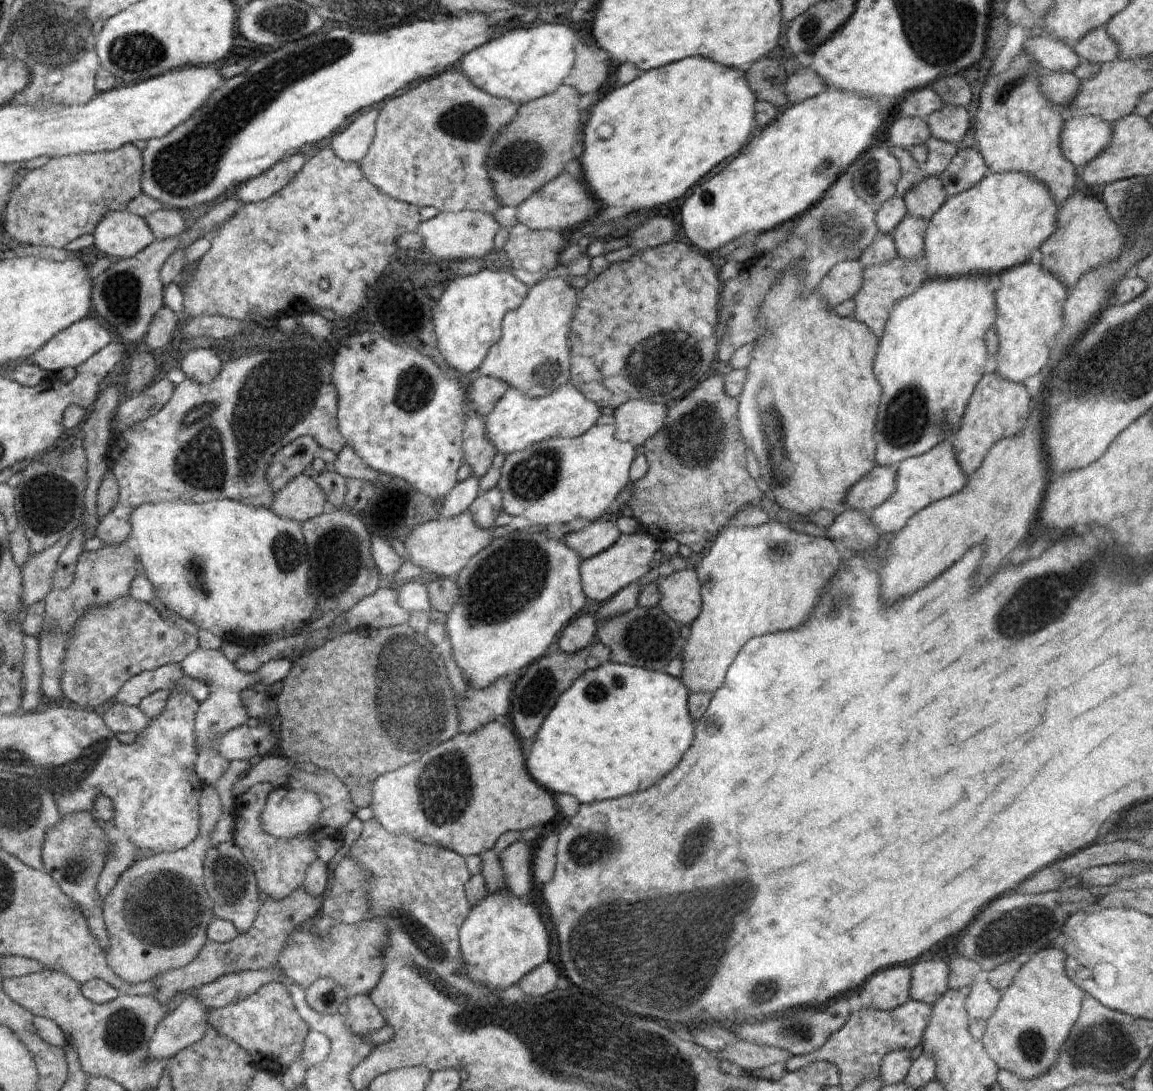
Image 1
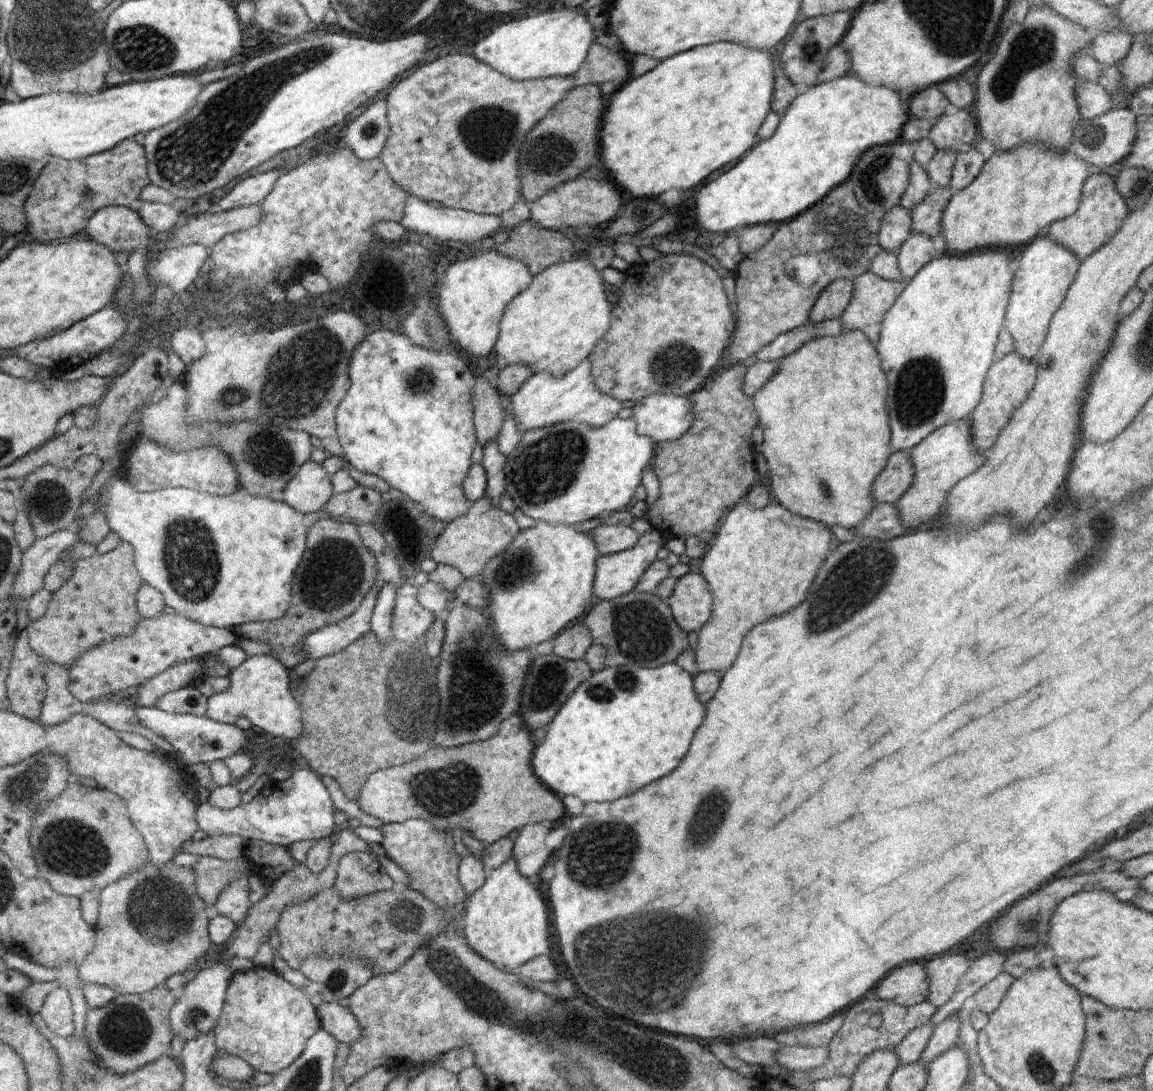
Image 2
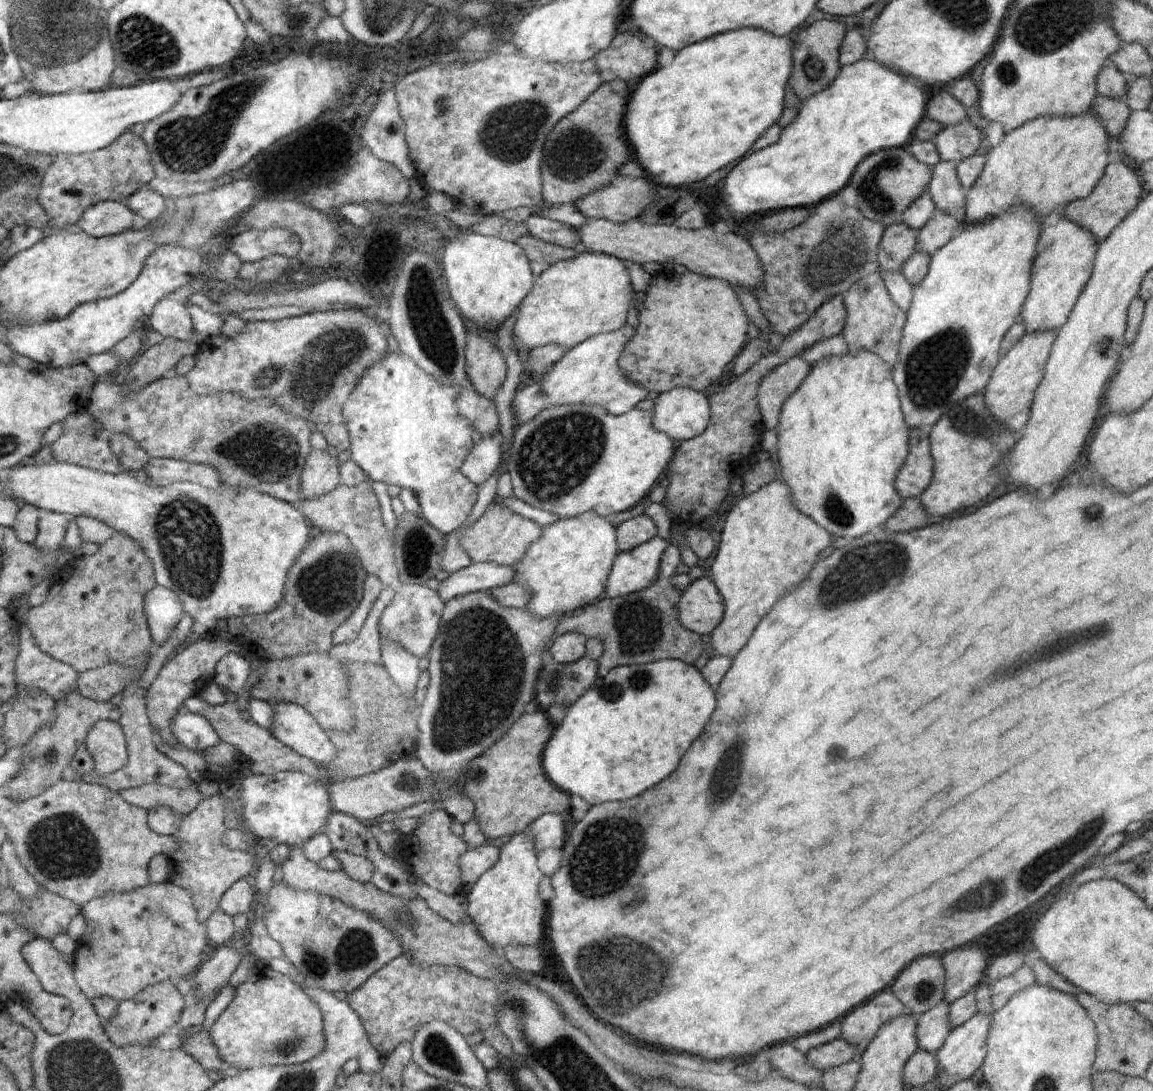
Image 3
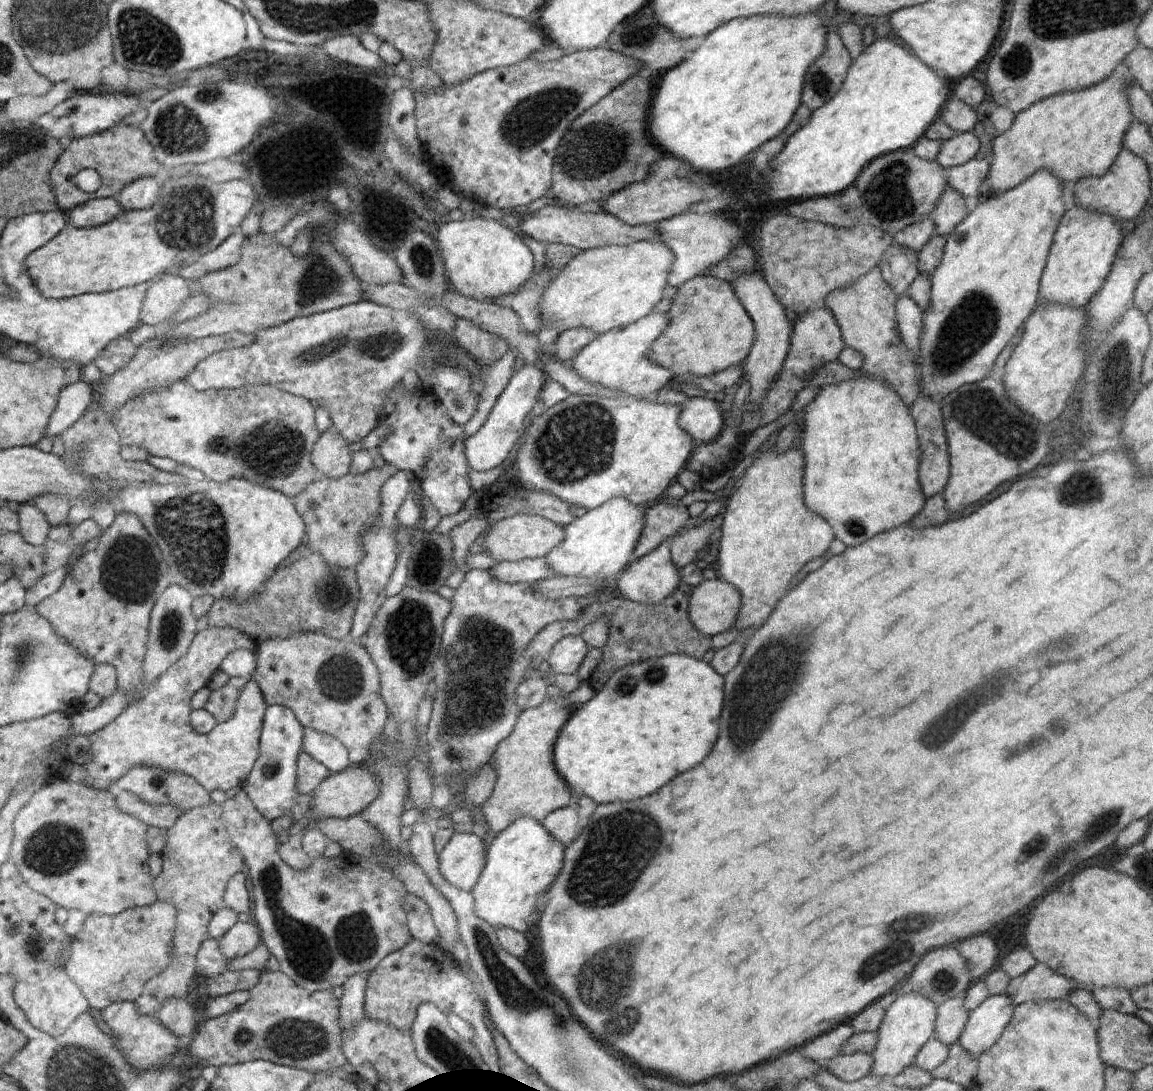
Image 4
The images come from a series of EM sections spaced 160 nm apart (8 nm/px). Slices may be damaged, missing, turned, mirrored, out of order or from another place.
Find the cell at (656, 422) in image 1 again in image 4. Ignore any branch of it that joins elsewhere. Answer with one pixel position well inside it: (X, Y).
(700, 418)

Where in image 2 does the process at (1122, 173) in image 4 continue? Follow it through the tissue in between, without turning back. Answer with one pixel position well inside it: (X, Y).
(1102, 212)

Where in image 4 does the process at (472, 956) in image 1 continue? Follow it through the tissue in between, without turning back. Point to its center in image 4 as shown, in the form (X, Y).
(523, 862)

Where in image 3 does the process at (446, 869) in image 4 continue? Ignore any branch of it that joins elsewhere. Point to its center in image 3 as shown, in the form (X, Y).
(474, 863)

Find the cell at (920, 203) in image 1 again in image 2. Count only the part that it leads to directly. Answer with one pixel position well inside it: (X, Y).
(927, 215)

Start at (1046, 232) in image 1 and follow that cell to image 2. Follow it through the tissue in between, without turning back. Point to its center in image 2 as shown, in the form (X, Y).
(1020, 192)

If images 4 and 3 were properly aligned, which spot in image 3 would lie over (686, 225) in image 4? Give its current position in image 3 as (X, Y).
(686, 225)

